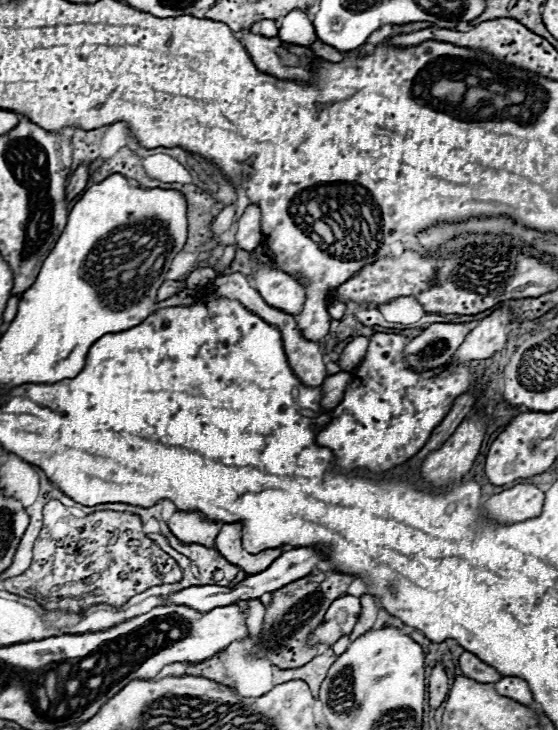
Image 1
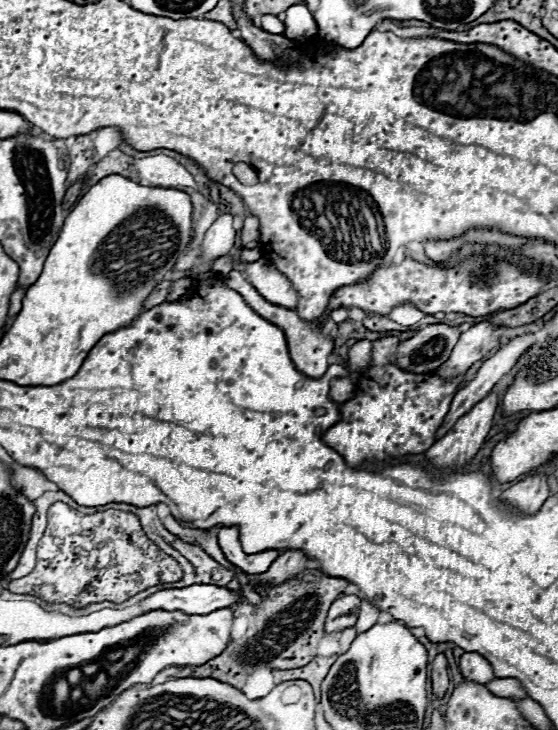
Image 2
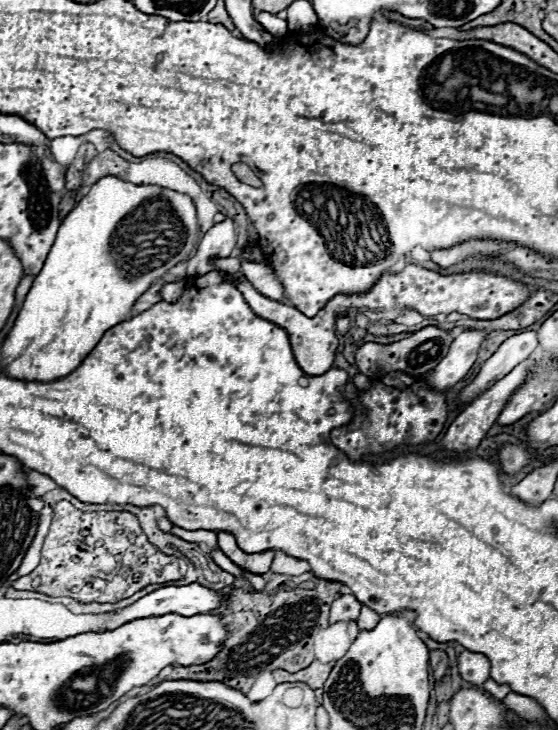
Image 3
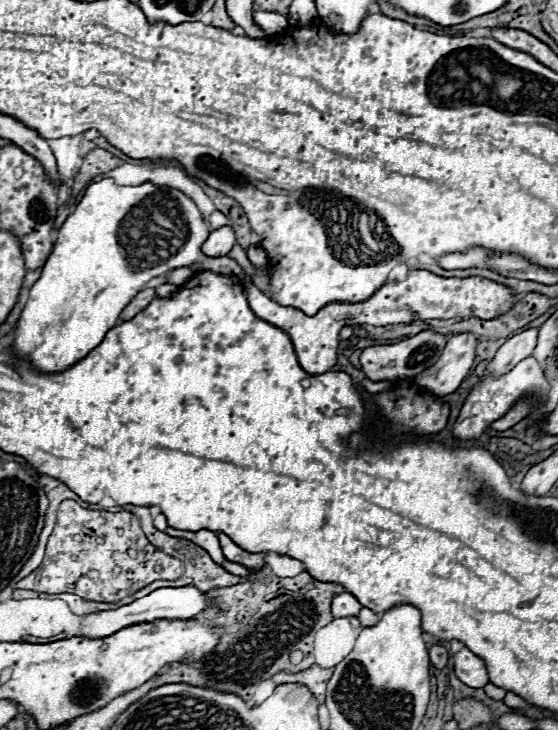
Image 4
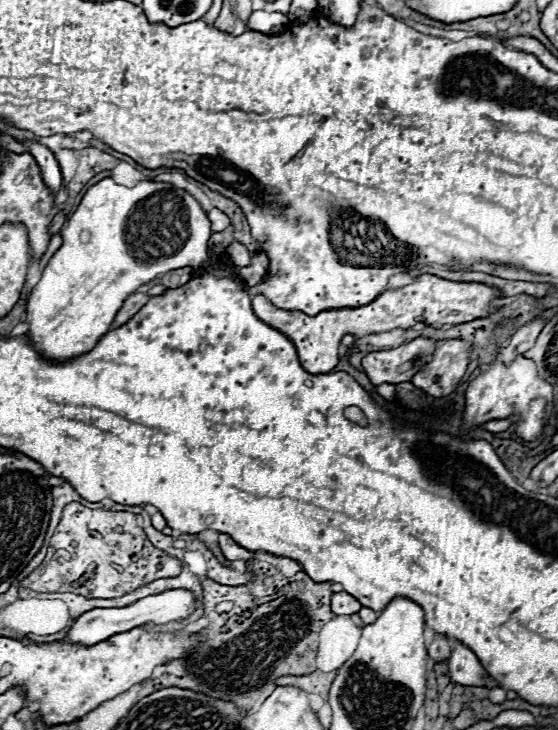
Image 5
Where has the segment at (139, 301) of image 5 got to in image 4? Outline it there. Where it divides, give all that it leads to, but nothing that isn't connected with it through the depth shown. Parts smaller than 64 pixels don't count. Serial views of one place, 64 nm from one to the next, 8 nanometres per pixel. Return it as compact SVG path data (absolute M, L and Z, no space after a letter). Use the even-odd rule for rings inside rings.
M148 288L148 290L142 290L142 292L138 292L132 300L130 300L130 304L124 308L124 312L120 314L120 320L118 320L118 324L120 322L126 322L126 320L130 320L132 316L136 316L136 312L140 312L140 310L144 310L152 300L156 298L156 294L154 294L154 288Z

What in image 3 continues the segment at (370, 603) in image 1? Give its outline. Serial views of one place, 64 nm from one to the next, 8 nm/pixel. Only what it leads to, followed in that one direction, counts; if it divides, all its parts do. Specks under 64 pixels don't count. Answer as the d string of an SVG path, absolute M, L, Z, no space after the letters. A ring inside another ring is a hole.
M362 606L360 618L358 618L356 622L358 622L360 630L364 630L364 628L374 628L374 626L380 622L380 614L378 614L378 612L374 612L374 610L372 610L372 608L368 608L368 606Z

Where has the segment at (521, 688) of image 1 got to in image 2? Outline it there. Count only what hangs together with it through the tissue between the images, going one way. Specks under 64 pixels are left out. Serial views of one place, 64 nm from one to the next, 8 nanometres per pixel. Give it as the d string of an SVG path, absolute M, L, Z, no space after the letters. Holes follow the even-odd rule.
M494 678L494 680L490 680L490 682L486 684L486 688L488 688L492 694L500 696L500 698L512 698L512 696L516 696L516 698L526 698L526 696L528 696L528 694L520 688L520 684L518 684L516 680L512 680L512 678Z

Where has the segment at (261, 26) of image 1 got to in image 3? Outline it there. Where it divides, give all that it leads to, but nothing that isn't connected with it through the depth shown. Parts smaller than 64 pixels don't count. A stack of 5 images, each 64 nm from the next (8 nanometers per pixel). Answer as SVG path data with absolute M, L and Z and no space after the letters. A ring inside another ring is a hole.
M258 12L258 14L256 14L256 20L264 26L266 32L272 32L272 36L284 36L284 34L288 32L286 20L278 18L276 14L270 14L270 12Z

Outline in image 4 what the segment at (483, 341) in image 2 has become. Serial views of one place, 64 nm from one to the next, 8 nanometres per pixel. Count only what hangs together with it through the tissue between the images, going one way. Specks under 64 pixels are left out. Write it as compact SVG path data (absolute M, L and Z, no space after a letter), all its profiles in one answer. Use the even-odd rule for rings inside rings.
M472 334L452 336L446 342L440 358L430 368L420 372L414 378L414 384L422 386L426 392L434 396L452 394L460 386L474 362L476 344L478 340Z

